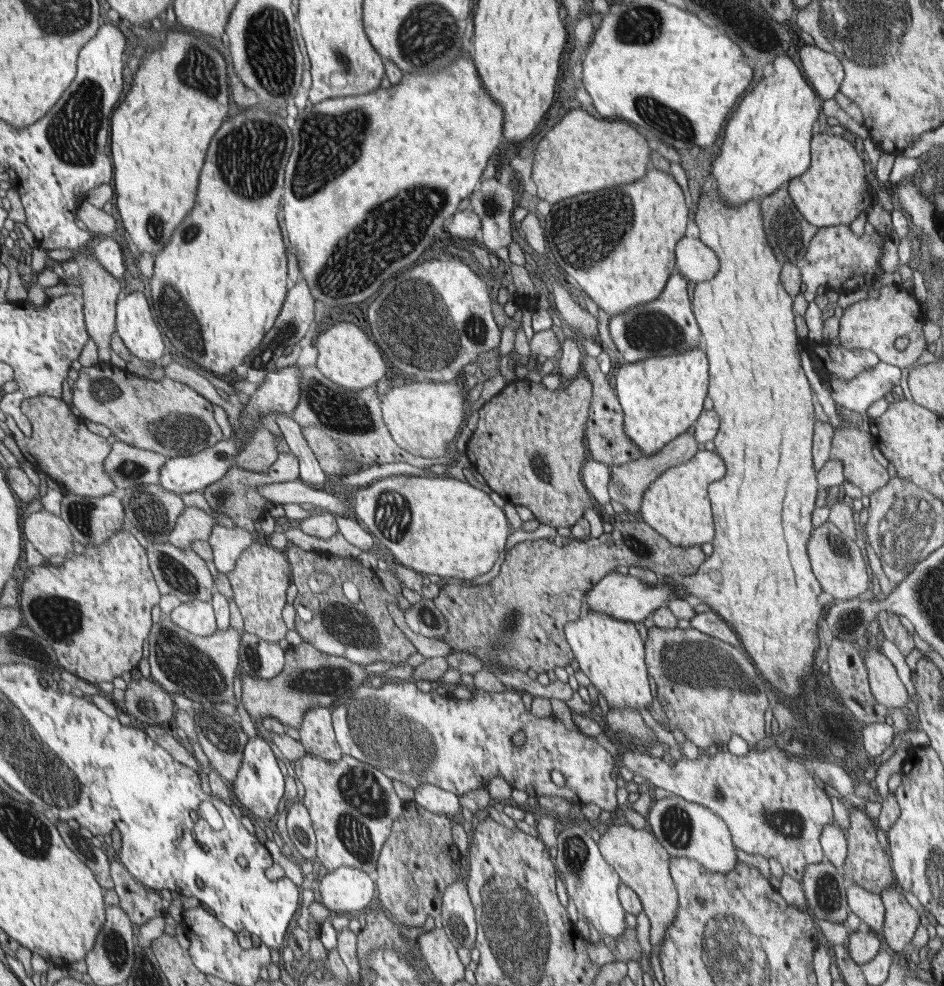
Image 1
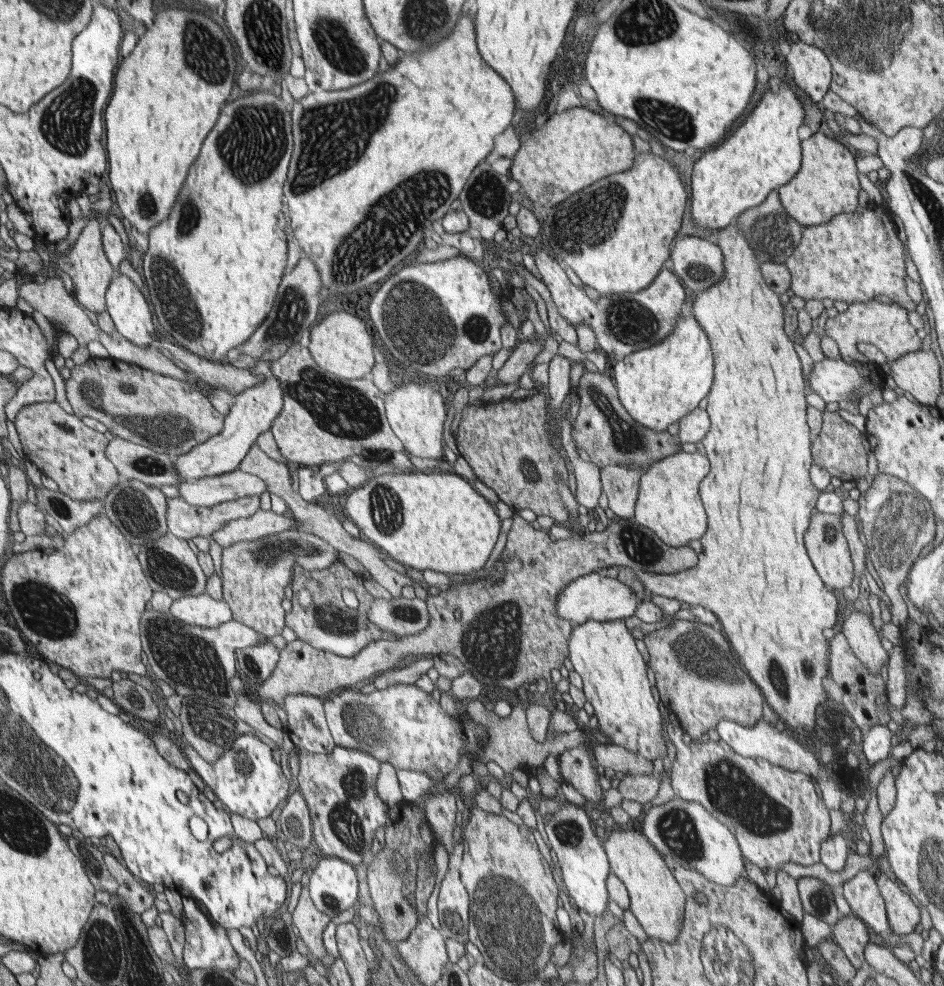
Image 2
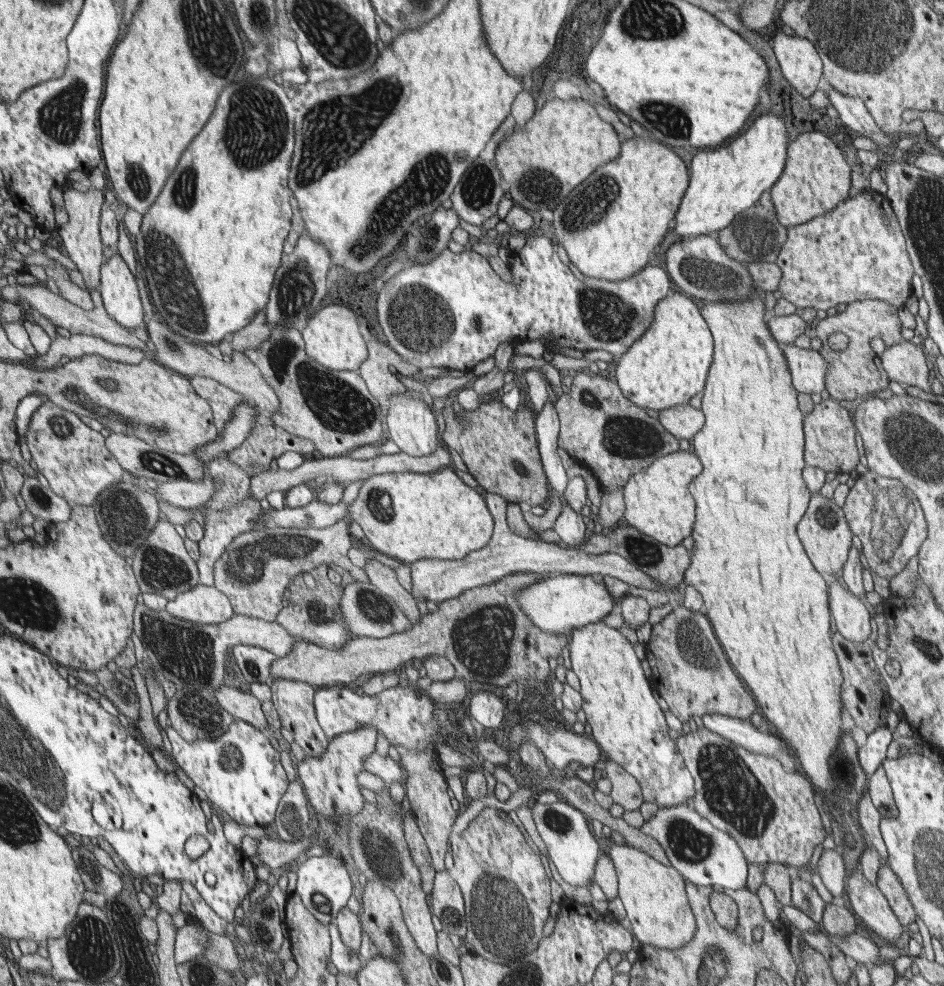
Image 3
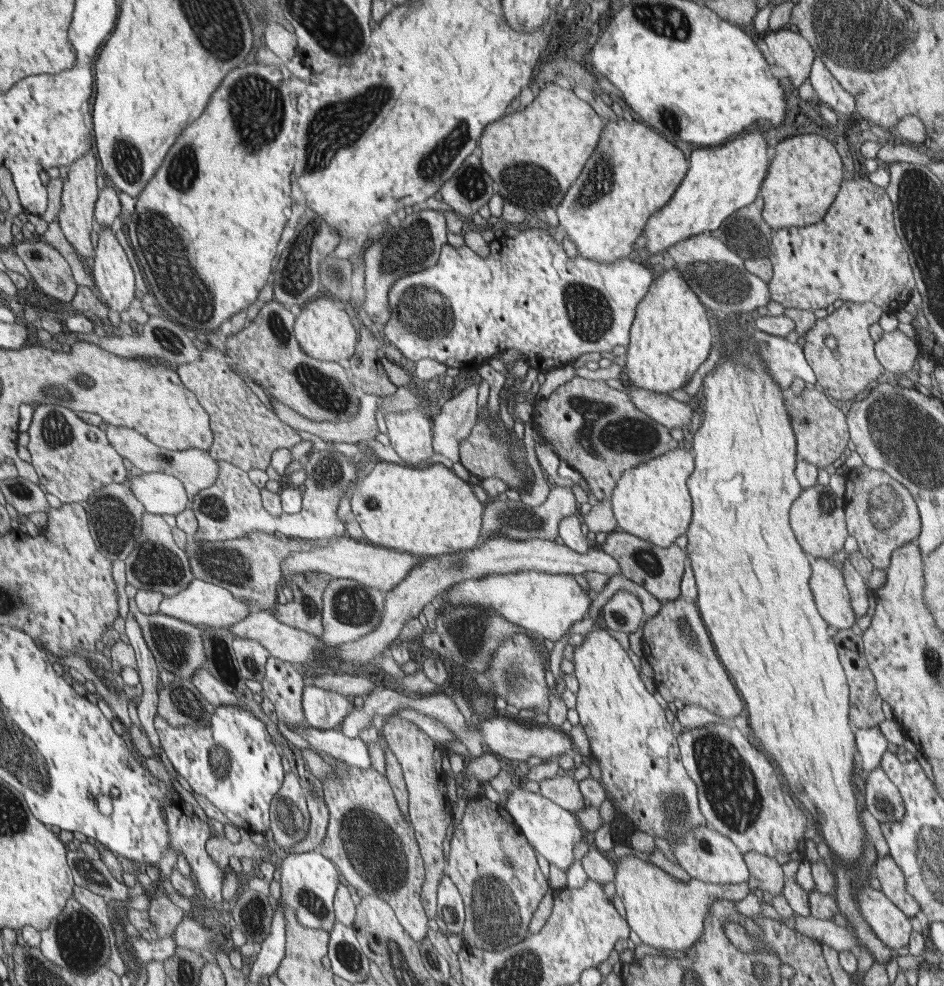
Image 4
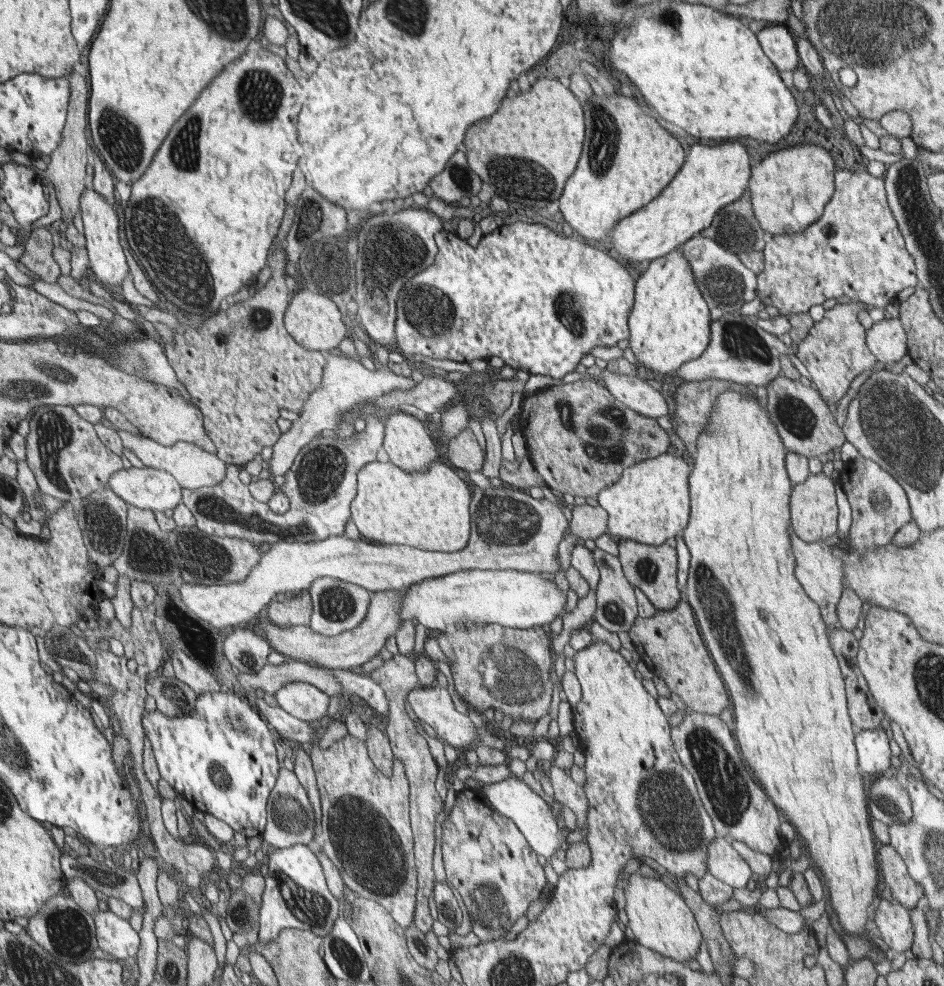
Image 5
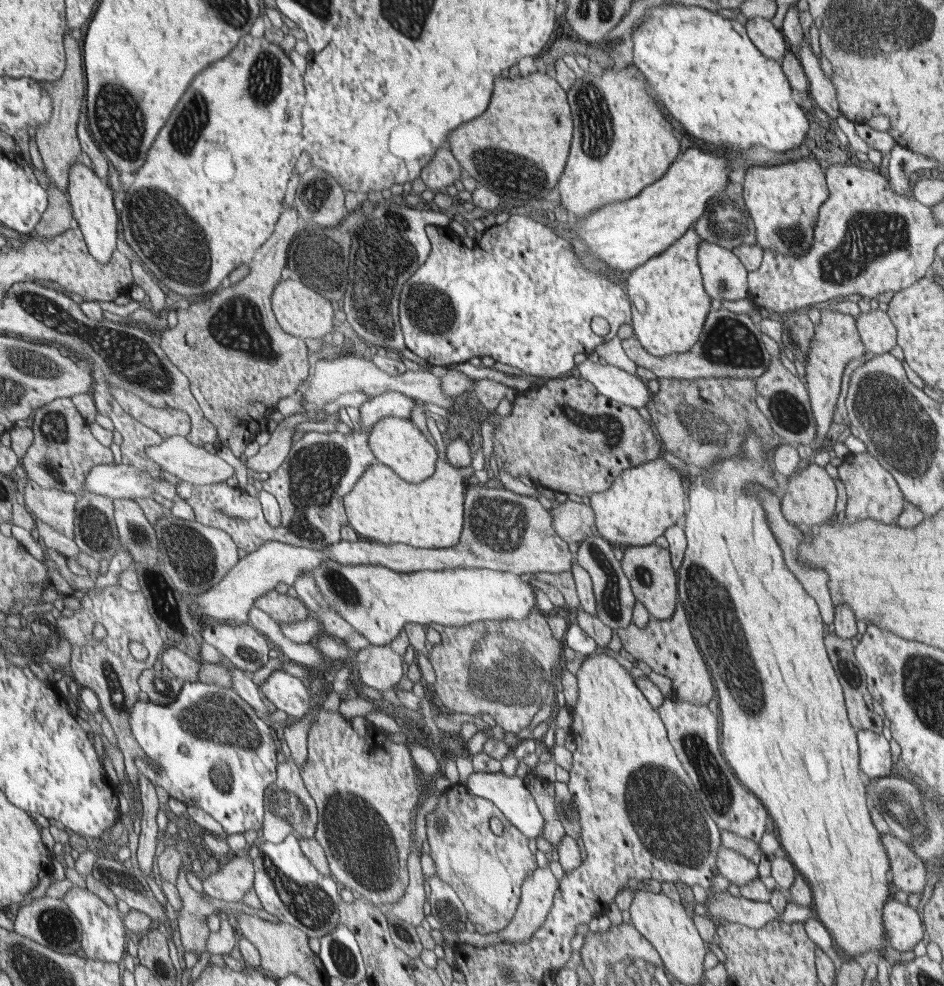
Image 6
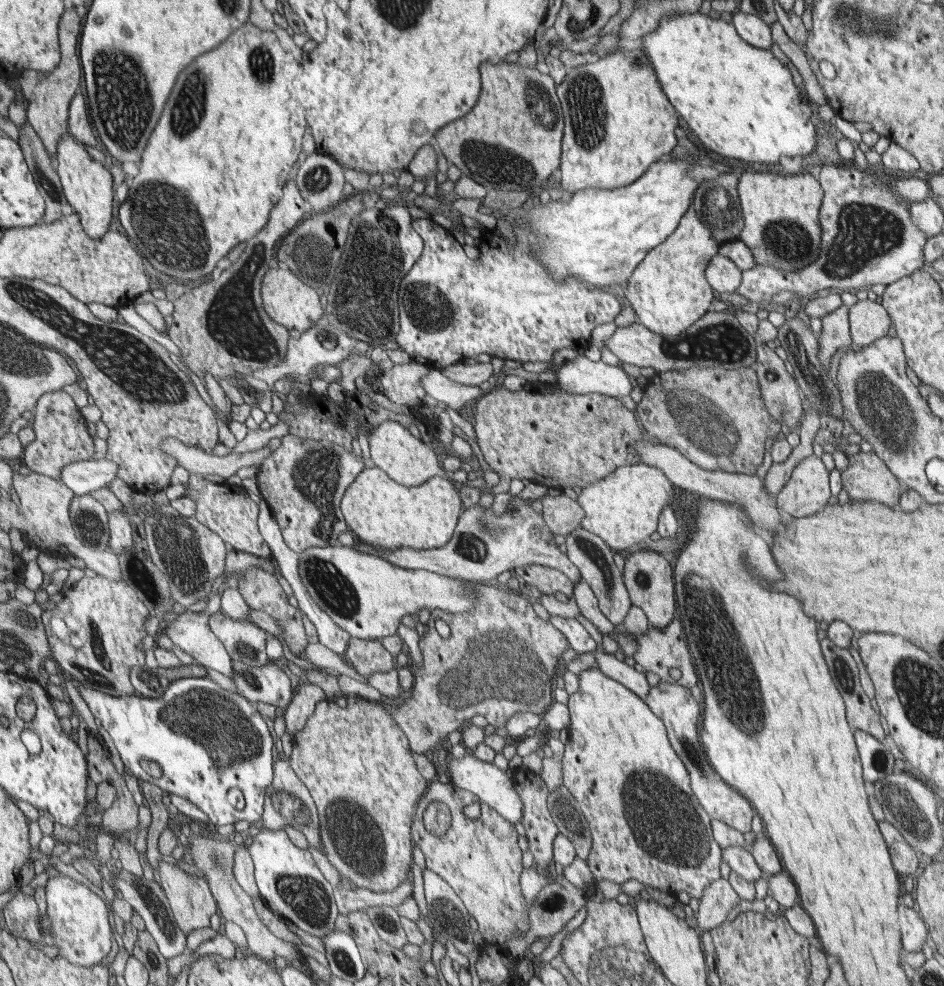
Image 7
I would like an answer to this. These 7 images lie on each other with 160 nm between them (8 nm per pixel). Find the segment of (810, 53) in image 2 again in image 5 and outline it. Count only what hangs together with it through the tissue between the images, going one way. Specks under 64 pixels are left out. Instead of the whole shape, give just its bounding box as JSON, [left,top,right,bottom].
[758,24,800,72]

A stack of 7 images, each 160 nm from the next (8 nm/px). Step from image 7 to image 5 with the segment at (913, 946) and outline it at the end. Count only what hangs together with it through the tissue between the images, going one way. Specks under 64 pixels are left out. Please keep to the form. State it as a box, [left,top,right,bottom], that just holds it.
[874,898,914,953]

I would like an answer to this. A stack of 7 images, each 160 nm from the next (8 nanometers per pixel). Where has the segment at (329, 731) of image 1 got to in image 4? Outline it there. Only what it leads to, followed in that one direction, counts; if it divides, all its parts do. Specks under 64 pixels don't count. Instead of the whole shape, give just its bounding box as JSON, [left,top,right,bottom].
[261,655,308,727]

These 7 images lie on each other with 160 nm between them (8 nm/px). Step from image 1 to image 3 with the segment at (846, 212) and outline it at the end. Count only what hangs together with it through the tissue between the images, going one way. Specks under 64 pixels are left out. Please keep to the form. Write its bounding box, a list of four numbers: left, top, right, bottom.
[769,132,854,227]

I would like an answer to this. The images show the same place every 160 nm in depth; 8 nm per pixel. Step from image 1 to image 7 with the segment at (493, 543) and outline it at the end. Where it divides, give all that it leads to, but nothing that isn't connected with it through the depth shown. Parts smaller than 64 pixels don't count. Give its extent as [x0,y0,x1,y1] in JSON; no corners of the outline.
[341,467,462,550]

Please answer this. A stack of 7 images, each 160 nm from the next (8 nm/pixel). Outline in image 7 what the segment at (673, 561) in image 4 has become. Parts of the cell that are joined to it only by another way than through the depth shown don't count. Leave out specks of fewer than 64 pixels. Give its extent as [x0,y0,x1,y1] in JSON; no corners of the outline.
[623,546,677,629]

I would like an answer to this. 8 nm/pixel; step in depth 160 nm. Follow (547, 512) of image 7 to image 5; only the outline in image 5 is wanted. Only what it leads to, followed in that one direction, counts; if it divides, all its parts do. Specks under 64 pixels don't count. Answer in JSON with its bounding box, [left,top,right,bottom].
[554,506,608,592]

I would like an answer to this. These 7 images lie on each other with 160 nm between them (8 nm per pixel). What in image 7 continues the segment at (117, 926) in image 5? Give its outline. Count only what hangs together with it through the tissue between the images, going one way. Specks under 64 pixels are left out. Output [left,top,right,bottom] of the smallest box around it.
[45,873,112,967]

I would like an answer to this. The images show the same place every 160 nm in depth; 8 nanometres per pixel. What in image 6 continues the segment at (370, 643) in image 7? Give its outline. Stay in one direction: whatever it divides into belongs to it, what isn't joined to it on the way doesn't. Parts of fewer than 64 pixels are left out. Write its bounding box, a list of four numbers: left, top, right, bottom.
[355,645,404,689]

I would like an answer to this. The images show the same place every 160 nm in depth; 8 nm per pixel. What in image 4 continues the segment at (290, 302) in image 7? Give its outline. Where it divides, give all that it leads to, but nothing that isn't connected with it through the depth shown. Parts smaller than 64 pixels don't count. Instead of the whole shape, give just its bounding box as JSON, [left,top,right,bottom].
[294,296,360,363]

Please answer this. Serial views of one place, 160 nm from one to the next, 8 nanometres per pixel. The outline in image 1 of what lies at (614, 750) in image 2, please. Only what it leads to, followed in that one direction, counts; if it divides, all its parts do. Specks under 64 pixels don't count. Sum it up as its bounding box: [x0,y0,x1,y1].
[620,745,834,881]

